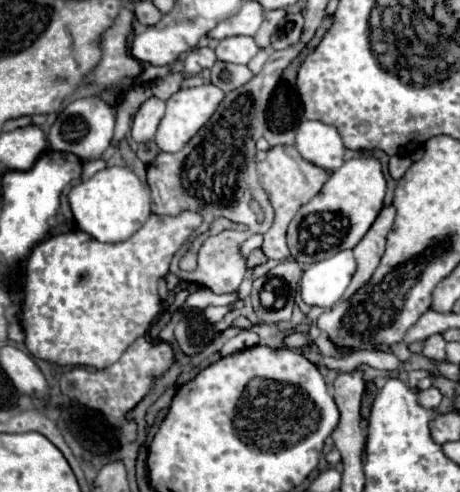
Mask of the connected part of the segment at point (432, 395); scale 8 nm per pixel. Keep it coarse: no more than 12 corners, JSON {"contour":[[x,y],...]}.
{"contour":[[435,386],[417,394],[423,408],[437,408],[441,392]]}

